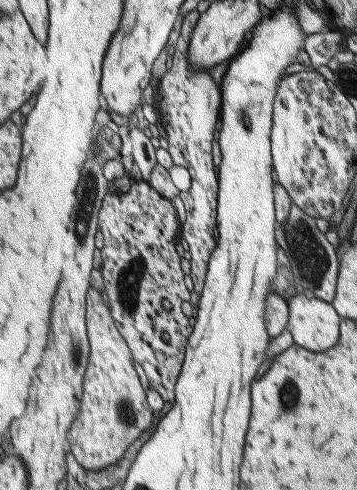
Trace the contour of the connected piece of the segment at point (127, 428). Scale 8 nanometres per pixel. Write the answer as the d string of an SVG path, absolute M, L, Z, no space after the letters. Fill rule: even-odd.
M91 287L86 294L85 324L90 346L87 358L88 367L84 370L83 396L81 396L78 418L70 424L67 437L70 440L70 452L79 466L85 470L97 471L110 464L115 464L117 460L121 459L127 446L146 428L149 428L153 410L147 404L145 391L143 391L133 369L134 360L129 347L115 328L108 304L105 304L105 300L101 300L101 294Z

